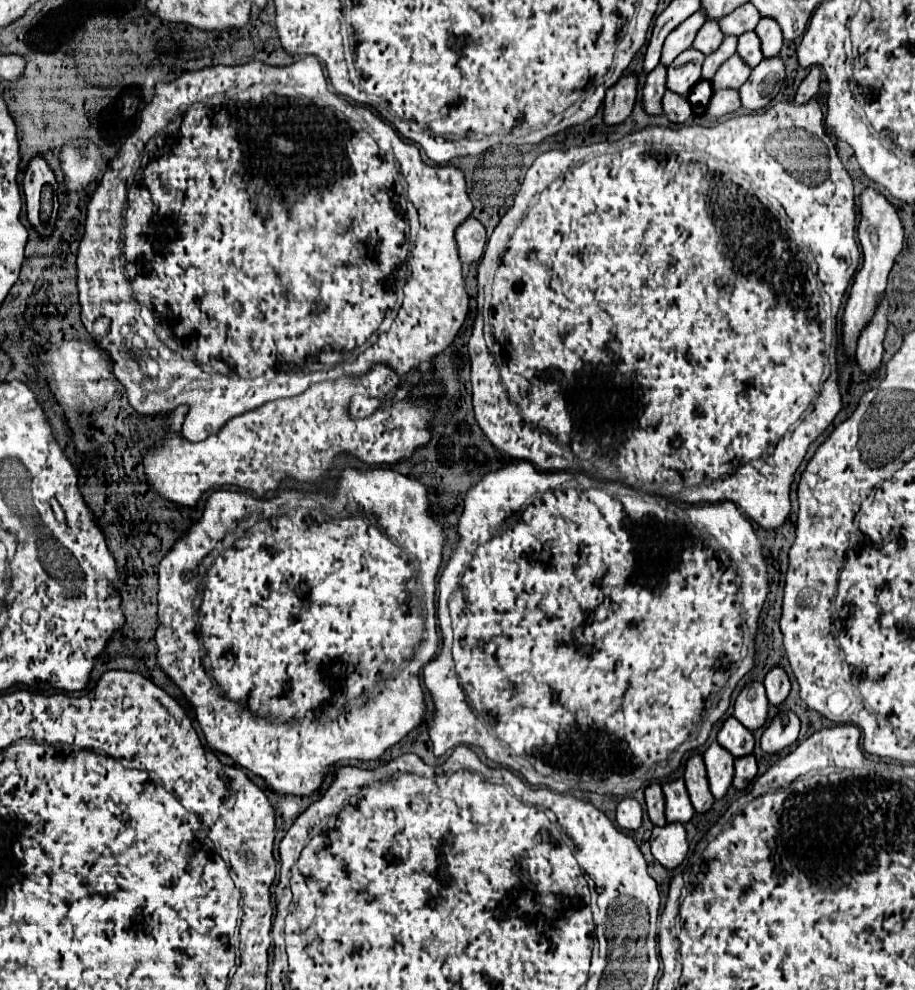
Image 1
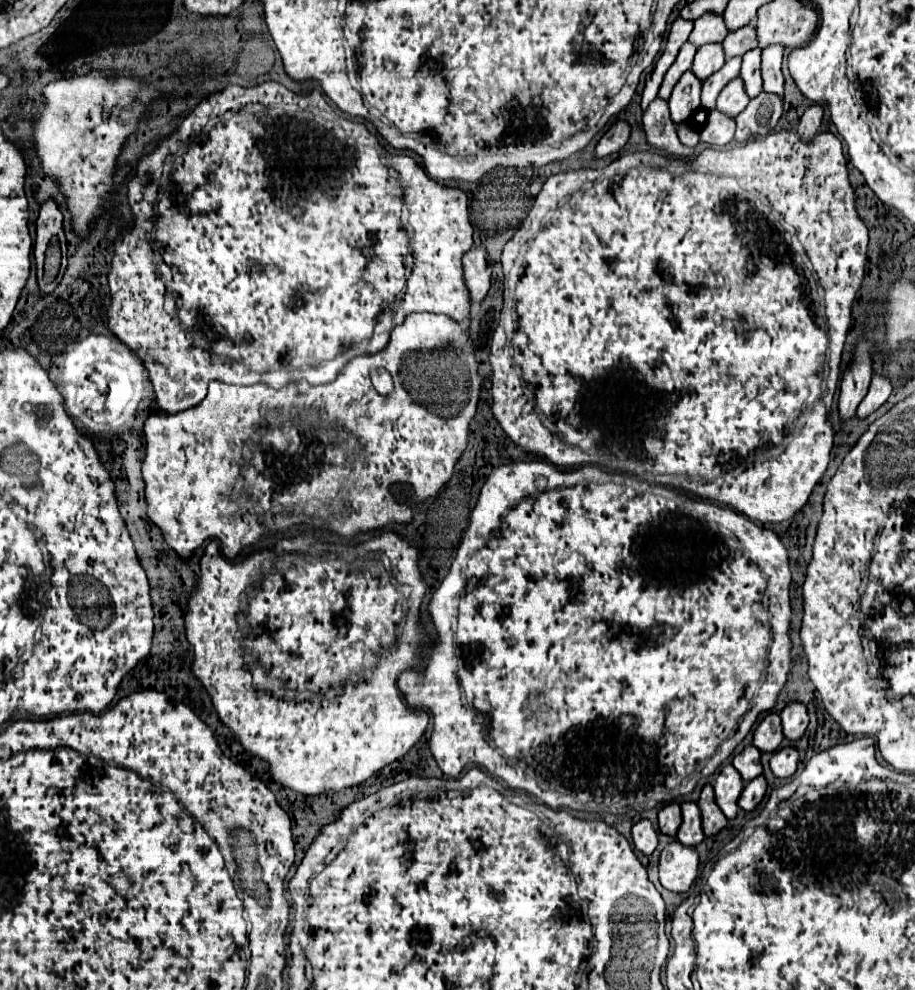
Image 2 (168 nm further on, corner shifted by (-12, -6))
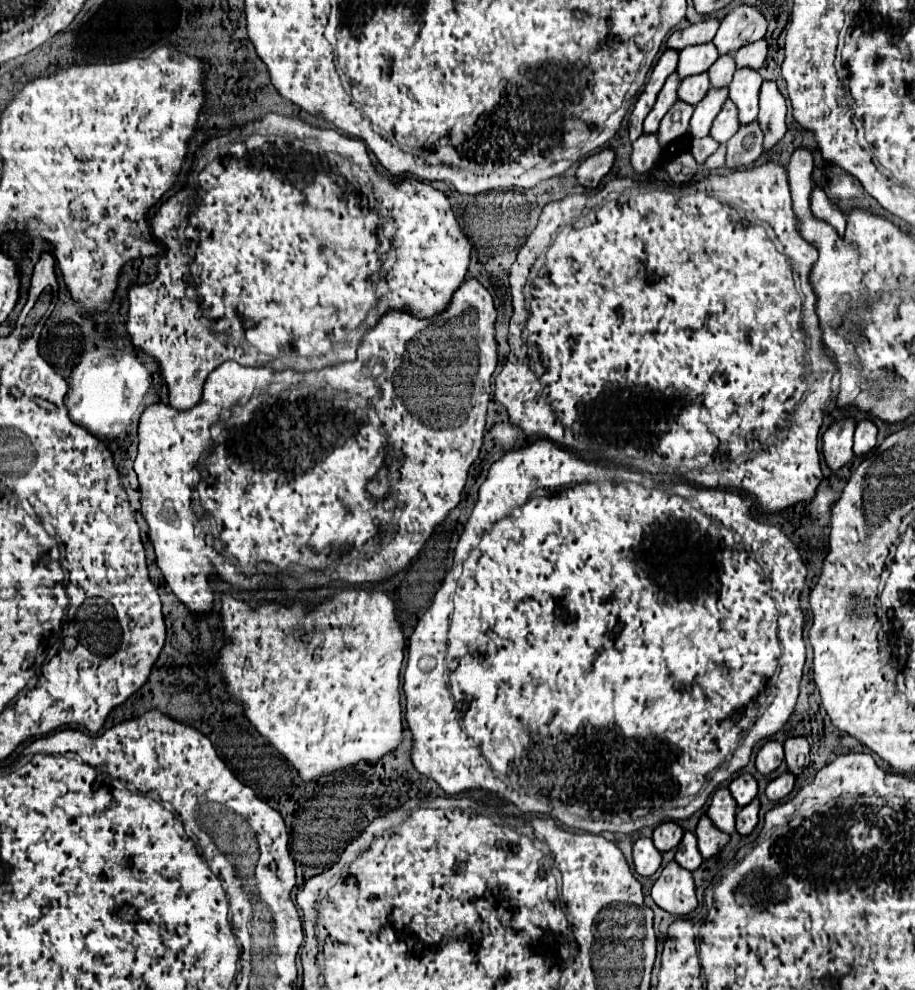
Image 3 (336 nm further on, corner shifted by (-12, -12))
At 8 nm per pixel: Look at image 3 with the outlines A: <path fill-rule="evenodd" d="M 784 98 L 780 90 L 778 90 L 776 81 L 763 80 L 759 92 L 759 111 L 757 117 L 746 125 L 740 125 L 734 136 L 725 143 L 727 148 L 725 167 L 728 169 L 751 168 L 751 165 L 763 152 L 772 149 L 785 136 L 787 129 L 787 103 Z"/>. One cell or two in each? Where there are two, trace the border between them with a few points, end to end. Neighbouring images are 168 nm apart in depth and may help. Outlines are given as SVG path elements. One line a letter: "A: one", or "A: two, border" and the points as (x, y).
A: two, border (755, 120), (762, 130), (762, 146), (764, 151)

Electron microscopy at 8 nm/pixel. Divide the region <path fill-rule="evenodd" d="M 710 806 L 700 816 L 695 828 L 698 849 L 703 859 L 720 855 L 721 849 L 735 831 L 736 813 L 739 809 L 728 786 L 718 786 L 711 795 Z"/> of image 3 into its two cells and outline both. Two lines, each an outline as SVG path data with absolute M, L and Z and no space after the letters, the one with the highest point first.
M718 786L711 795L710 806L705 812L709 820L714 822L716 829L722 830L725 834L732 834L735 831L736 813L739 809L728 786Z
M707 815L700 816L695 828L696 838L698 839L698 849L703 859L710 859L715 855L720 855L721 849L730 840L730 835L713 826L714 822L709 820Z

